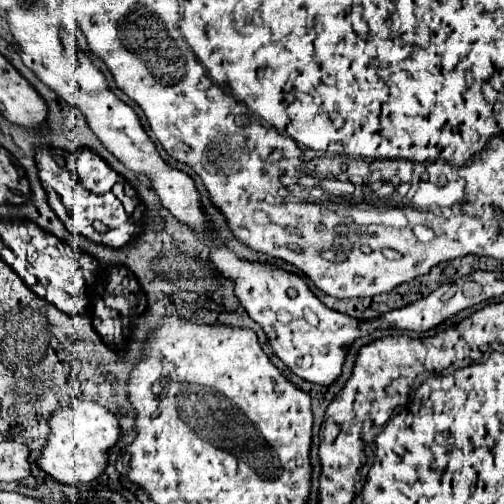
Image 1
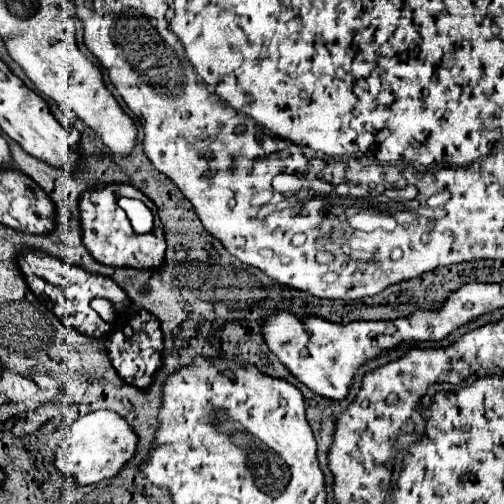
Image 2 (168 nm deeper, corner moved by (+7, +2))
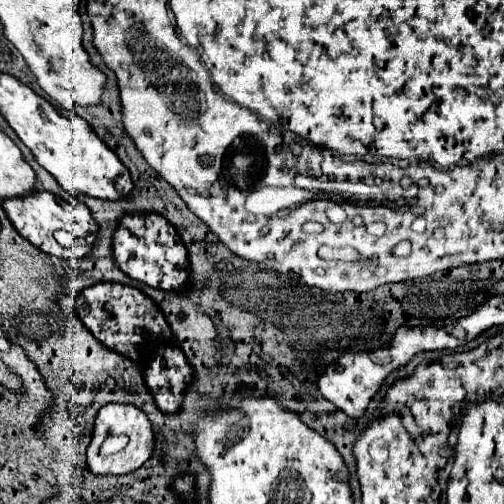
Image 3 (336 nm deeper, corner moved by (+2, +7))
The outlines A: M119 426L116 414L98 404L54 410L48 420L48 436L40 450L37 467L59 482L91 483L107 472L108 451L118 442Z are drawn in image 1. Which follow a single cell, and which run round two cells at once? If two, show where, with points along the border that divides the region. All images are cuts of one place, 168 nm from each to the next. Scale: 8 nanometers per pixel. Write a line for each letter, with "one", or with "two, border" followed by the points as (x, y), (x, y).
A: one

